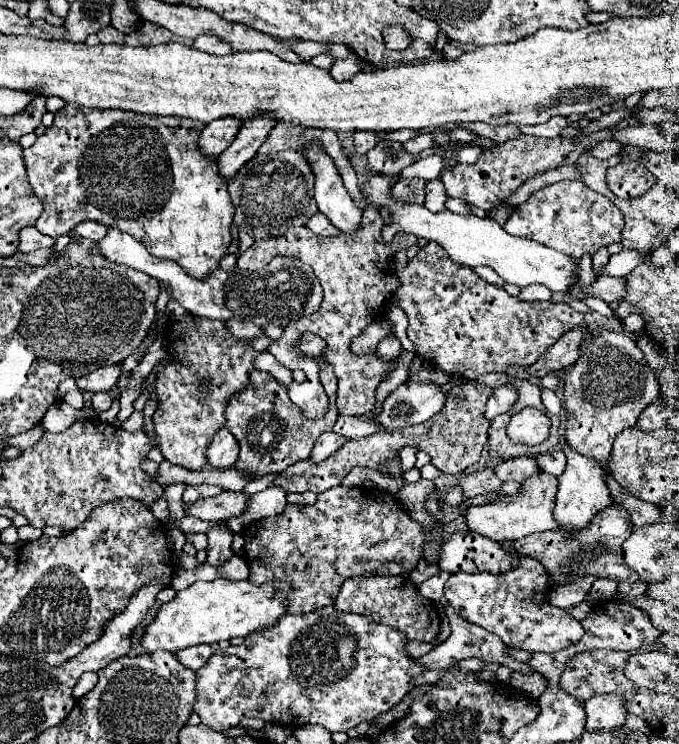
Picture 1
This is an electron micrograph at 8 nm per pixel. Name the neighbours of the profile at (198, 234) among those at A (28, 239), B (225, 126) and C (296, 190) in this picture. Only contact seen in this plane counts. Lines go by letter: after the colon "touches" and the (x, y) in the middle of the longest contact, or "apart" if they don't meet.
A: touches (43, 233)
B: touches (201, 152)
C: touches (231, 201)

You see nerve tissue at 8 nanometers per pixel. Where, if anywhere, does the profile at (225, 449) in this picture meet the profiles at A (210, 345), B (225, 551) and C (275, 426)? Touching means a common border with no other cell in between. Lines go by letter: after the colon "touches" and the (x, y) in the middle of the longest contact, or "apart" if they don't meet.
A: touches (209, 444)
B: apart
C: touches (236, 441)

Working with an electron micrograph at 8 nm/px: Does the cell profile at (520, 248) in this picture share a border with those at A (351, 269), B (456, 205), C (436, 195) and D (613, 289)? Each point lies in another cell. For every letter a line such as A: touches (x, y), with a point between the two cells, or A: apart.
A: touches (408, 232)
B: touches (456, 212)
C: touches (432, 210)
D: touches (571, 287)

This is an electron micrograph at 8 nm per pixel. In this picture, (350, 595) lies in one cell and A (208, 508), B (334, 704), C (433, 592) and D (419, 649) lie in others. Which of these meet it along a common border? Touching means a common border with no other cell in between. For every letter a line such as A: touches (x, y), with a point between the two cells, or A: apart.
A: apart
B: touches (372, 620)
C: touches (425, 596)
D: touches (419, 640)

